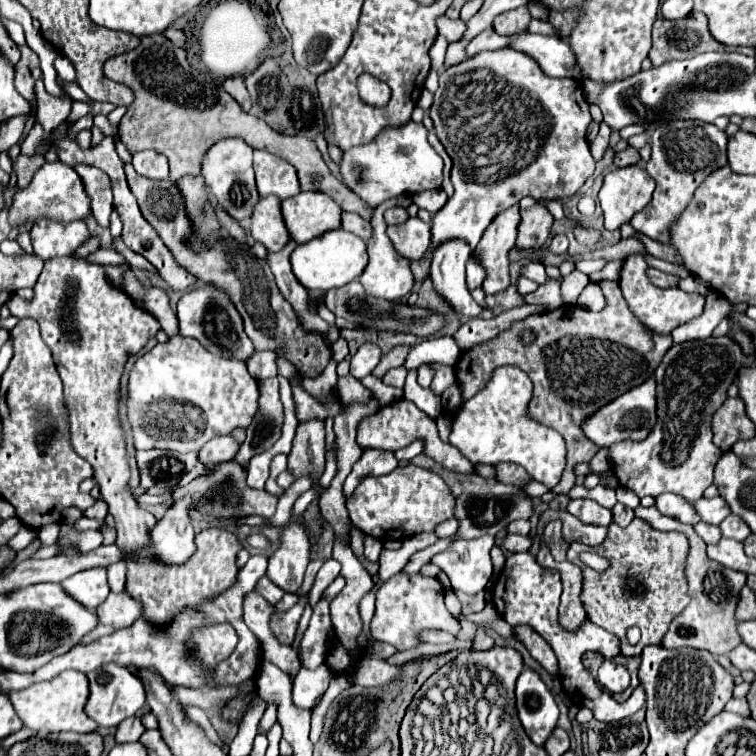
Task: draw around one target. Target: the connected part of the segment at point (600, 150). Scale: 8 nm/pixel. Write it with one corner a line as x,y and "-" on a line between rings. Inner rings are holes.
601,124
597,138
591,142
591,154
593,154
595,162
599,162
609,148
609,134
611,134
611,128
607,124

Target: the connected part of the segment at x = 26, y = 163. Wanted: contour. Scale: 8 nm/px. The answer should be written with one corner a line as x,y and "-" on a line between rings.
19,156
15,162
15,170
17,170
17,186
19,188
27,188
33,174
43,166
43,158
29,158
29,156

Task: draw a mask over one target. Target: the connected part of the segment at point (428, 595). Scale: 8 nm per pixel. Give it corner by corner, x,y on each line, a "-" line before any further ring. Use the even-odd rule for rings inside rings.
399,572
381,584
377,590
377,608
371,620
371,636
375,640
391,642
397,650
407,650
419,644
419,632
423,628
439,628
451,634
459,632
459,622
449,614
443,604
443,586
437,578
423,574
405,574

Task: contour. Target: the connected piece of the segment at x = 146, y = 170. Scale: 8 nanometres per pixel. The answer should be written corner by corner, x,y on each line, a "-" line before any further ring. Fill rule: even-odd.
155,150
137,152
133,156
133,166
145,178
151,178
151,180
167,180
169,178
167,158

